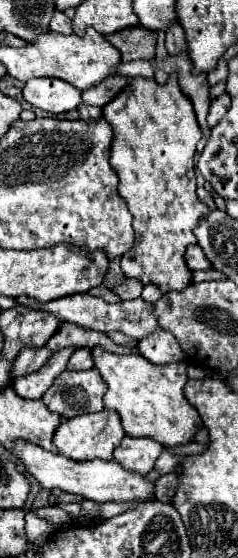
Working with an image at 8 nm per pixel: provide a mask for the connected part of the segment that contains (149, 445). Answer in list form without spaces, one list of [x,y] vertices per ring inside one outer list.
[[[126,436],[114,450],[114,460],[128,472],[148,474],[154,468],[154,462],[162,454],[162,450],[164,446],[152,438]]]

